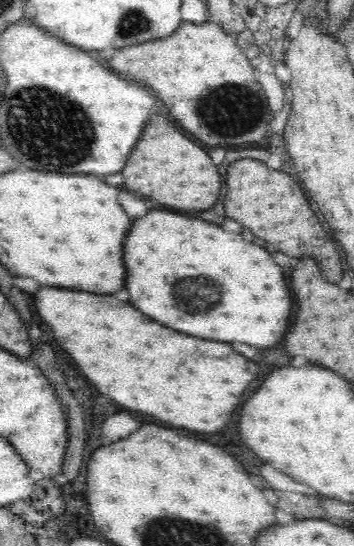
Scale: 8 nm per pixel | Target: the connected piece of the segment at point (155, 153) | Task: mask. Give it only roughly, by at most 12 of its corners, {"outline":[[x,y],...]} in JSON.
{"outline":[[160,114],[146,120],[126,190],[174,210],[210,210],[208,154]]}

